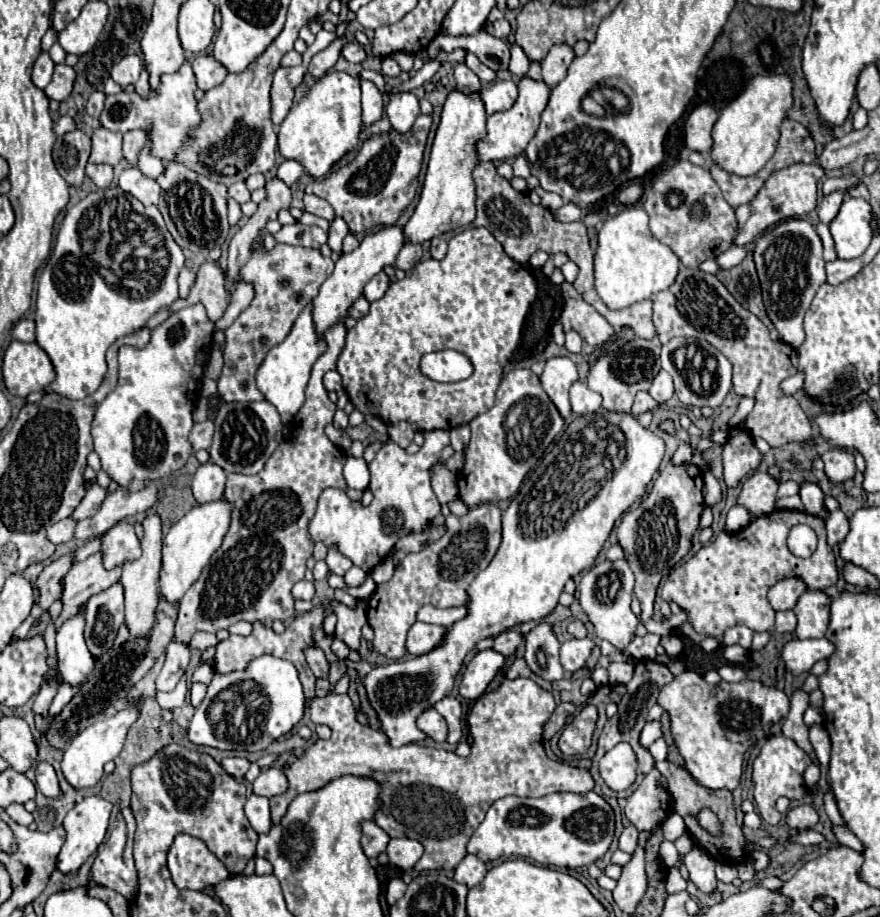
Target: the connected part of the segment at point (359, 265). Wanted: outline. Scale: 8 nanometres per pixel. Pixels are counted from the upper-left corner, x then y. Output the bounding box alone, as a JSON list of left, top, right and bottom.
[314,224,406,334]

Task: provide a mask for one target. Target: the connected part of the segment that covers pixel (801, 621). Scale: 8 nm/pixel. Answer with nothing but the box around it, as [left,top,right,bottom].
[794,590,830,638]

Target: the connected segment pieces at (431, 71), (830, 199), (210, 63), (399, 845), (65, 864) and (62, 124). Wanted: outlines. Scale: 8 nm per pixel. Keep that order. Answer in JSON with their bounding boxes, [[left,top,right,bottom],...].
[[392,59,441,94],[818,190,844,224],[192,54,228,90],[386,838,424,870],[56,796,112,874],[54,116,76,136]]

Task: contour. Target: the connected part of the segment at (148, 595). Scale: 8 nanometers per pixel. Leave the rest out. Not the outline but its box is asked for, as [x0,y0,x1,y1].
[120,514,162,636]

